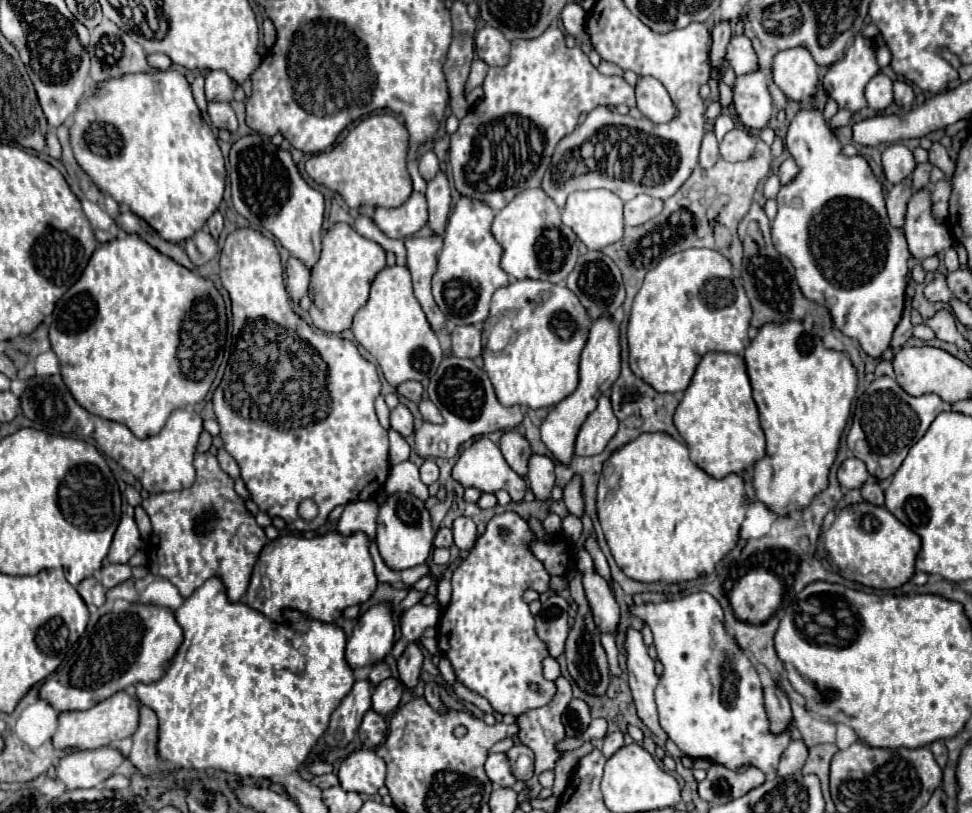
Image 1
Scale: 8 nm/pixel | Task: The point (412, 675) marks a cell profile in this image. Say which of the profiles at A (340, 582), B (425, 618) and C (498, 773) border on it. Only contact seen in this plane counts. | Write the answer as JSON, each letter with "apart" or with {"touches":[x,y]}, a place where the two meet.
{"A":"apart","B":{"touches":[406,648]},"C":"apart"}

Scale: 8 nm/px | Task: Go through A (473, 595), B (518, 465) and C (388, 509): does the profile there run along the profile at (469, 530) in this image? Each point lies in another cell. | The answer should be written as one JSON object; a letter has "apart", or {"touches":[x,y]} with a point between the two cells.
{"A":{"touches":[474,544]},"B":"apart","C":"apart"}

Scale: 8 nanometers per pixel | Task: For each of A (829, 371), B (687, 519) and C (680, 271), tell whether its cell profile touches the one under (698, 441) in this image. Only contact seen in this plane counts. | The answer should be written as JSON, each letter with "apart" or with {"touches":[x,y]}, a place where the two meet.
{"A":{"touches":[757,410]},"B":{"touches":[706,471]},"C":{"touches":[700,360]}}

